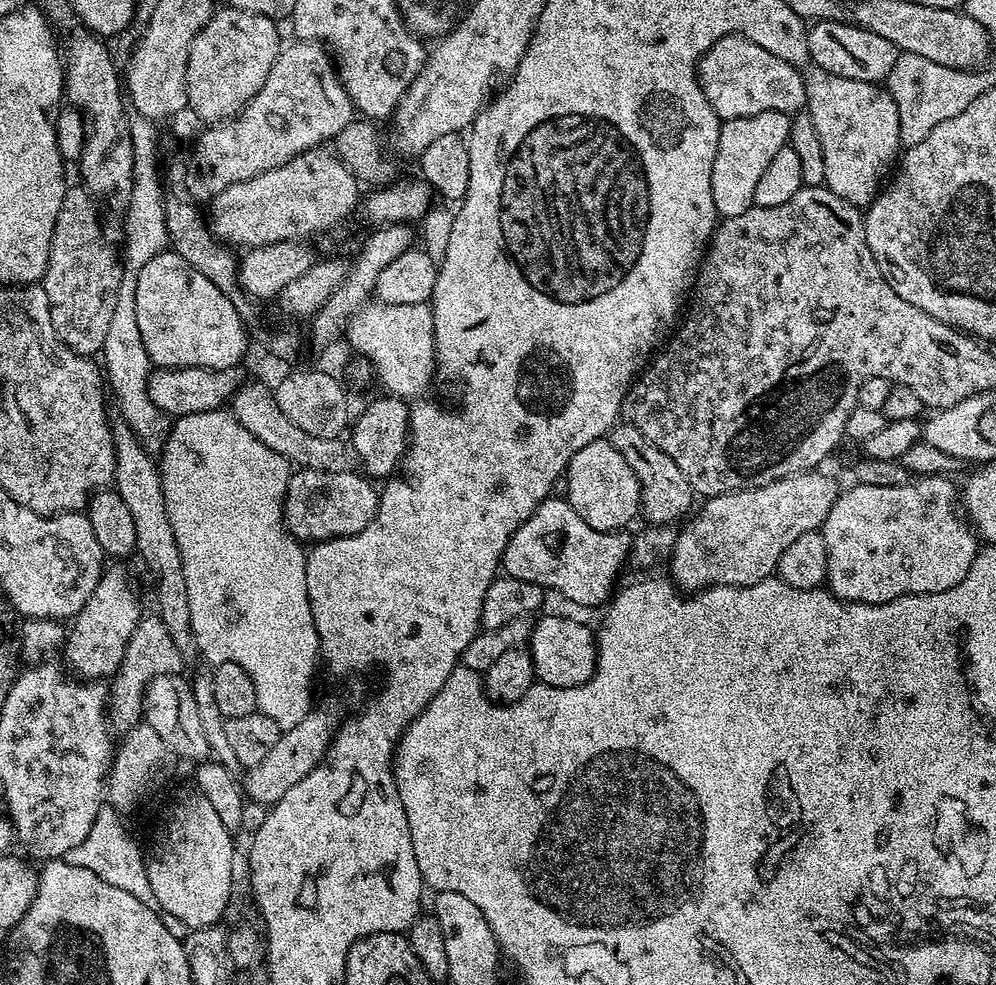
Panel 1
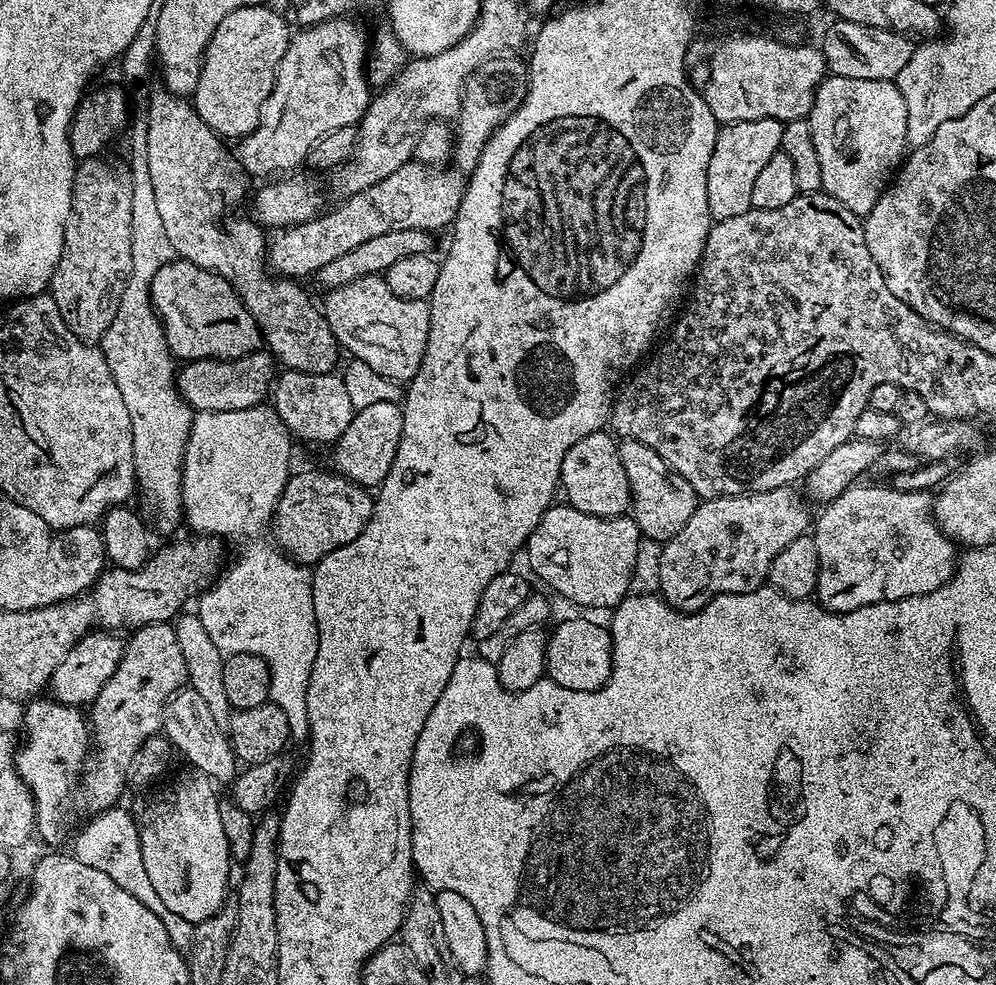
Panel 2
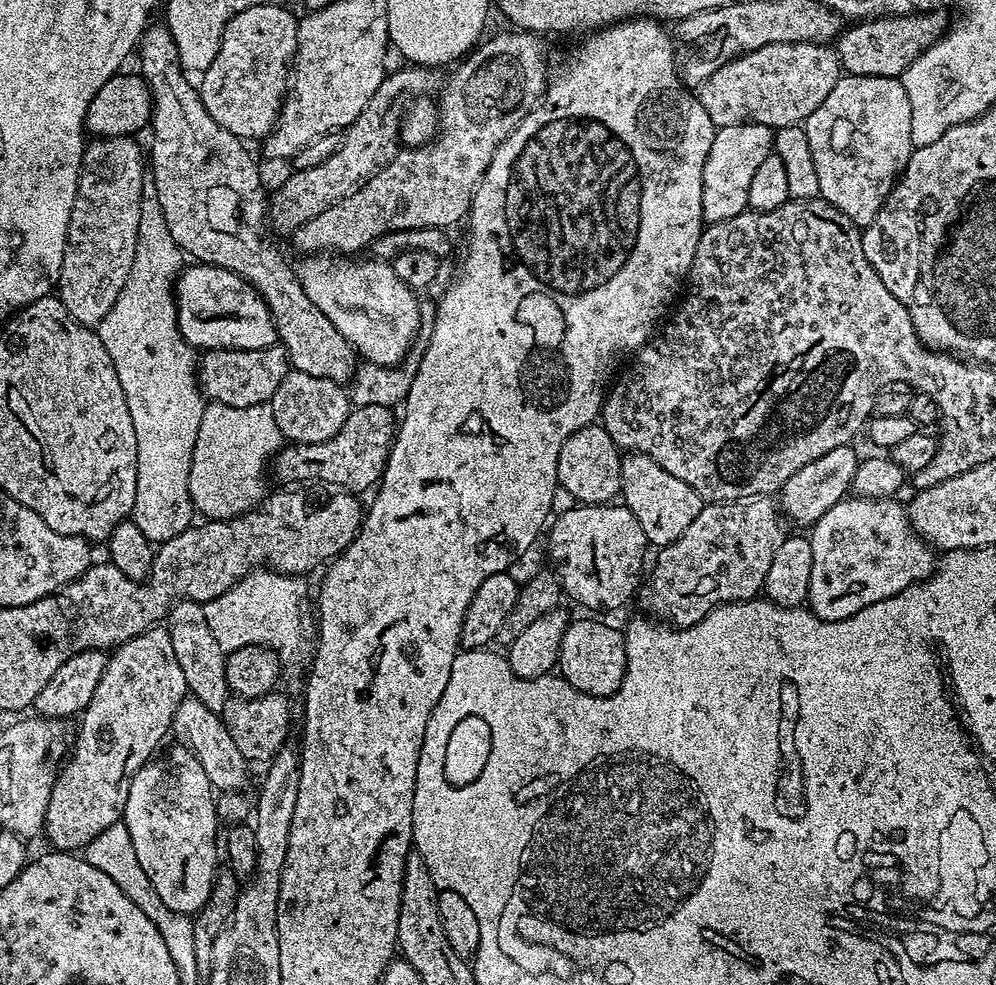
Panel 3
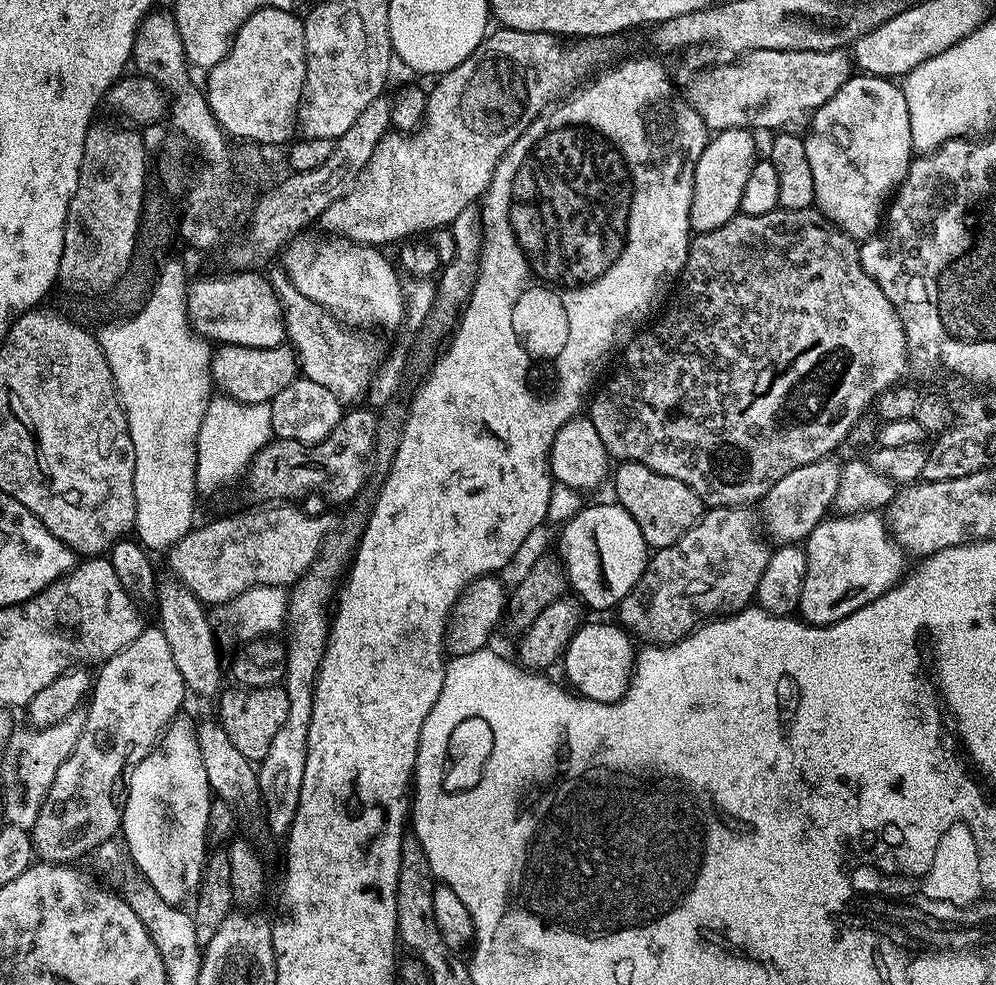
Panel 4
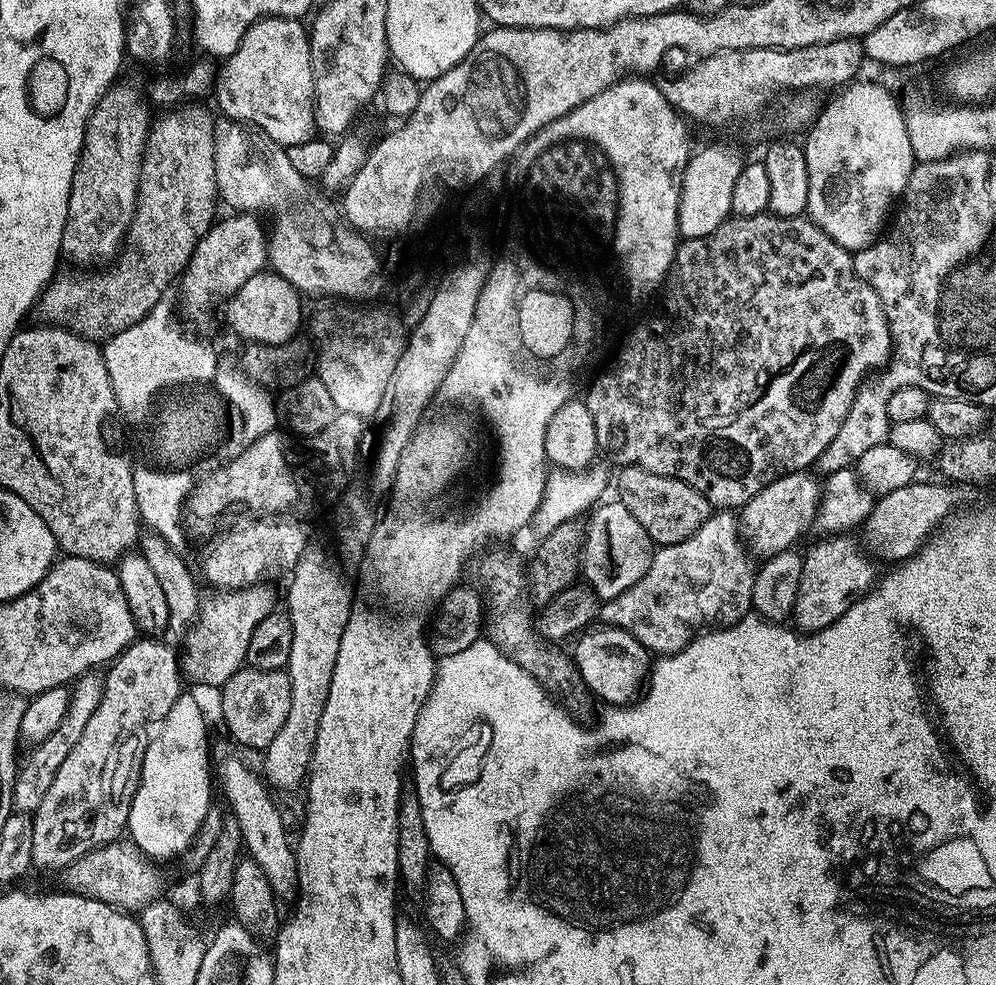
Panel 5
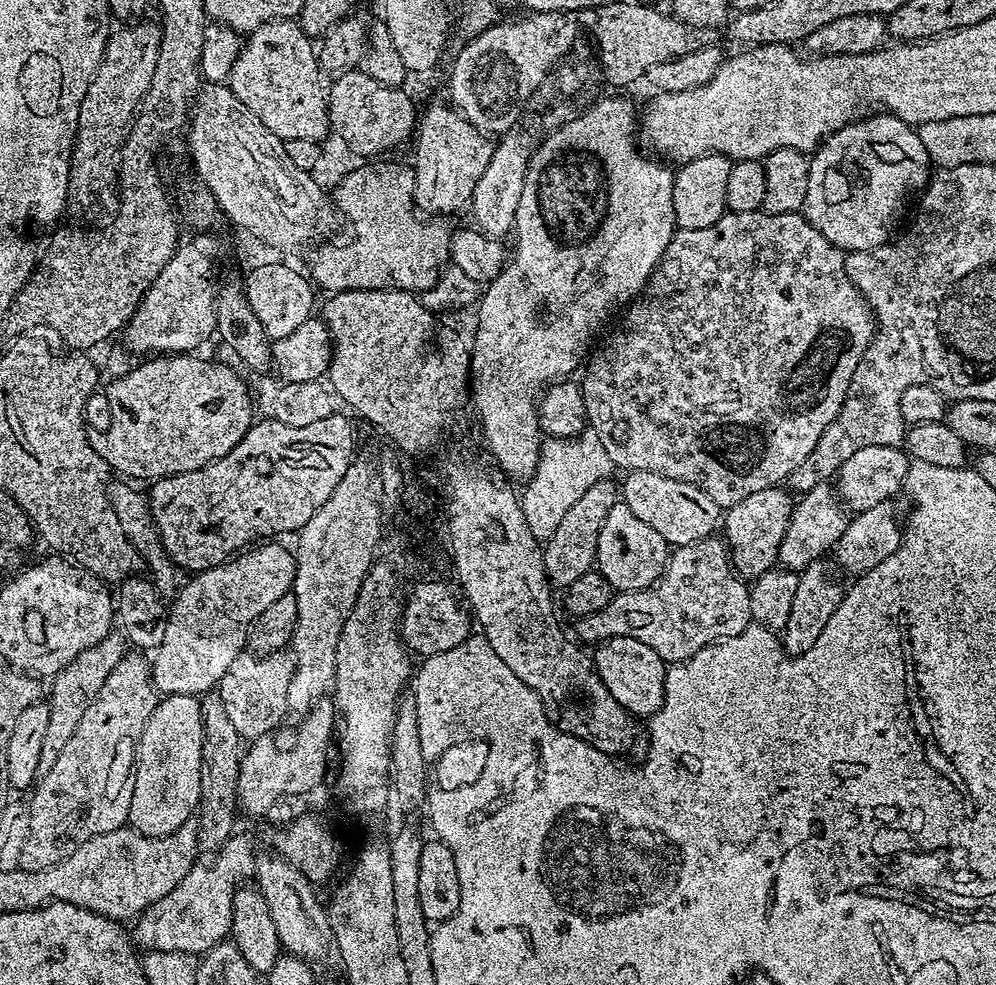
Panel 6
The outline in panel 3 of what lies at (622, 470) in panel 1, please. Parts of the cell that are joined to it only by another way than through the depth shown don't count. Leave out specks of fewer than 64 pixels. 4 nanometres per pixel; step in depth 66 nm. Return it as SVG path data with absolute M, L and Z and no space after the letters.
M596 422L587 424L572 432L558 454L558 474L556 483L568 492L573 501L606 504L620 496L620 457L621 449L606 434L606 430Z

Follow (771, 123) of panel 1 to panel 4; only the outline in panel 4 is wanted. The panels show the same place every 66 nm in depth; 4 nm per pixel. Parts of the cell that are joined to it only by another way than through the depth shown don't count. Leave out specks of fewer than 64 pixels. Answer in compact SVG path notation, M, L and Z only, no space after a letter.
M728 128L715 133L702 150L692 171L688 226L693 233L718 230L718 226L726 226L740 212L742 189L758 159L756 140L752 136L755 135L747 128Z

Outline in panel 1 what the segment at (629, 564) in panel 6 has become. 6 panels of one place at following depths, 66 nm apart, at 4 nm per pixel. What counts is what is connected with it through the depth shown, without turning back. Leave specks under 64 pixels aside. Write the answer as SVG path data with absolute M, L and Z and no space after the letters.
M556 499L543 500L538 510L534 510L534 514L530 514L512 535L504 551L503 575L534 582L549 593L565 596L580 608L607 605L624 563L630 560L629 533L594 530L594 526L586 526L586 522L578 518L567 499Z

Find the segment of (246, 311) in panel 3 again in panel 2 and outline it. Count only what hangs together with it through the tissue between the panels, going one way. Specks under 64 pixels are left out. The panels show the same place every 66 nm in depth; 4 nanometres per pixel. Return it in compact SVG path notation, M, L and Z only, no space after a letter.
M175 258L162 266L151 282L151 300L177 361L237 360L261 347L260 327L230 282L216 272L194 266L194 262Z

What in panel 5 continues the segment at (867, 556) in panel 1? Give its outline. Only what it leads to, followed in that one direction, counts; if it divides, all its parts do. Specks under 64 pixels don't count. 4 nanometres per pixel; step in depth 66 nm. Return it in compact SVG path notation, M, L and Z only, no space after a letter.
M848 538L821 540L824 541L816 545L809 556L803 557L802 582L798 582L798 598L792 611L795 627L804 634L821 632L823 628L842 618L851 604L859 600L874 584L869 559L862 554L859 556Z

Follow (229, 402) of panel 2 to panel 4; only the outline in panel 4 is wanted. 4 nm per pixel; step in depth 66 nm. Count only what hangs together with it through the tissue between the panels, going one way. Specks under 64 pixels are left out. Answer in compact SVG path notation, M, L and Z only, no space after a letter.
M237 344L220 346L212 354L212 379L224 384L227 395L246 404L267 405L278 390L297 379L298 357L291 347L243 348Z

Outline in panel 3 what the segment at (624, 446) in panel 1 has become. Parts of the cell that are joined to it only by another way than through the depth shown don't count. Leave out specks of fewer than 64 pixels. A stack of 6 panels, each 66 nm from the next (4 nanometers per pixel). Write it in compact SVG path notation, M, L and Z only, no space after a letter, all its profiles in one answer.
M630 452L620 457L620 496L623 507L638 518L638 526L642 526L642 534L646 534L649 545L657 549L682 538L686 526L698 518L702 507L700 495L686 486L682 478L674 478L674 474L662 470L658 462L641 452Z

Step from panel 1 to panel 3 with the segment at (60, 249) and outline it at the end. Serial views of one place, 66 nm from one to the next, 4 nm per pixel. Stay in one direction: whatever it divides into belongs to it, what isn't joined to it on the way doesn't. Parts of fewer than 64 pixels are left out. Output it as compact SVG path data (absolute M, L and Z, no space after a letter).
M130 136L96 138L85 147L68 241L62 258L58 295L69 316L85 326L100 325L114 306L134 264L146 156Z

